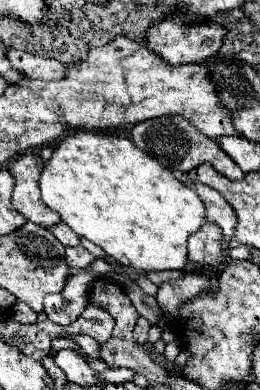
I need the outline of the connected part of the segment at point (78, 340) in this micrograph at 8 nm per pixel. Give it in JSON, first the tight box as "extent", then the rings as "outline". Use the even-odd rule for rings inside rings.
{"extent":[61,334,97,356],"outline":[[[61,334],[61,338],[69,338],[69,340],[73,340],[75,344],[79,344],[81,346],[81,350],[83,352],[87,352],[89,356],[97,356],[97,340],[93,340],[91,336],[85,336],[85,334]]]}

